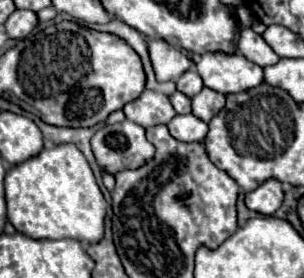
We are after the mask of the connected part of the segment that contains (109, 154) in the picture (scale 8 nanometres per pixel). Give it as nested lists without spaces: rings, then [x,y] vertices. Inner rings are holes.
[[[127,119],[101,127],[91,139],[91,149],[97,165],[111,175],[125,169],[139,169],[155,155],[155,147],[147,141],[145,129]]]

